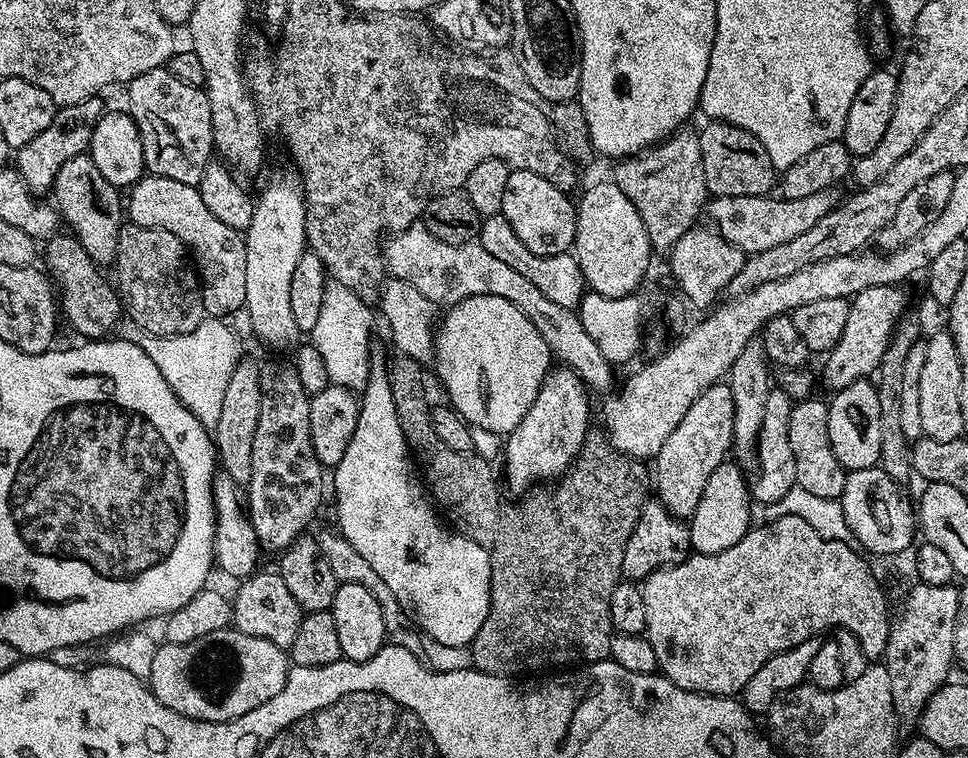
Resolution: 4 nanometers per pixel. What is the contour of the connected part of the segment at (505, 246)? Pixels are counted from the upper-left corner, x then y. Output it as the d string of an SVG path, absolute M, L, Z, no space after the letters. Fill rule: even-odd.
M503 212L481 219L478 243L482 246L482 250L486 250L493 258L498 258L506 266L511 266L517 274L526 277L533 286L538 286L538 290L542 290L542 294L546 294L550 302L573 310L579 309L580 300L586 294L586 285L579 262L571 251L543 257L526 250L518 234L514 234L514 226L506 222Z

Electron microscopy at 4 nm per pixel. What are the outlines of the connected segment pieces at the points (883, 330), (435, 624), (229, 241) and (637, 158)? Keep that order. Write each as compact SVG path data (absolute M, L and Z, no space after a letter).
M887 284L862 290L851 298L846 330L842 330L842 338L838 338L835 346L823 357L824 384L829 388L829 393L841 392L856 380L871 377L879 369L892 332L905 315L904 307L908 300L904 297L904 290L895 284Z
M375 351L371 355L368 381L359 397L358 422L342 458L336 461L336 477L330 480L331 487L332 484L336 487L335 523L338 531L352 541L354 550L358 550L358 554L362 554L362 558L366 558L366 562L378 570L378 578L382 578L382 582L392 588L401 609L405 613L412 612L416 619L415 627L423 635L447 646L468 646L471 645L474 634L478 634L482 622L486 622L490 606L490 552L477 542L457 535L451 527L443 524L443 528L440 525L441 517L433 501L425 495L425 485L414 467L413 457L399 425L386 367L388 361L387 353Z
M145 174L137 184L126 192L126 216L129 221L138 226L154 226L162 230L170 230L174 238L178 238L188 249L194 267L200 278L200 293L204 303L204 311L212 318L228 318L231 312L240 312L246 302L246 246L245 237L238 230L230 230L219 218L214 218L202 202L199 187L186 182L174 182L174 178L162 178Z
M677 129L667 140L662 140L633 156L621 159L612 174L613 182L638 210L646 226L652 249L658 254L660 252L669 253L678 240L697 223L696 218L699 214L701 216L710 194L705 182L699 133L695 129L693 131L690 129Z

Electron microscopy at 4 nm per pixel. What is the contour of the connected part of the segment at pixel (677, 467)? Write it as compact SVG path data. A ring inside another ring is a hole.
M717 382L698 395L683 415L682 422L662 442L661 450L654 457L654 492L672 515L691 518L694 514L710 474L714 474L719 464L725 463L727 456L724 455L732 452L733 418L734 398L727 383Z

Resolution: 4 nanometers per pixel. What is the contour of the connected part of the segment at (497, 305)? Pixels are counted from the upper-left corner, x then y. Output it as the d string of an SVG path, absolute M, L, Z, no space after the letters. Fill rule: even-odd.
M478 294L451 305L445 312L448 313L445 316L443 313L434 332L434 361L436 360L436 376L444 383L444 388L448 391L447 403L472 428L490 430L495 436L507 437L508 433L516 429L518 422L522 422L522 418L526 418L526 410L530 410L534 398L538 398L538 390L553 367L553 354L546 346L546 342L542 342L542 334L538 334L538 330L534 330L534 322L530 322L530 318L526 318L526 314L522 314L522 310L518 310L518 306L514 306L514 302L506 302L506 298L498 298L490 294Z

